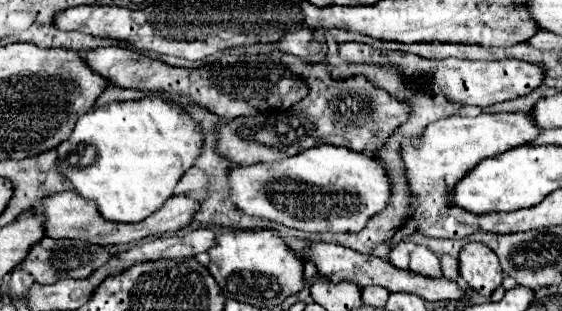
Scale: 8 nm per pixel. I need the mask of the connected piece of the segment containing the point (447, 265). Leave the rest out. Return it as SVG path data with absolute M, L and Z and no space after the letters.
M442 254L440 256L440 266L442 266L442 274L444 278L450 278L450 280L458 280L458 260L448 256L448 254Z

